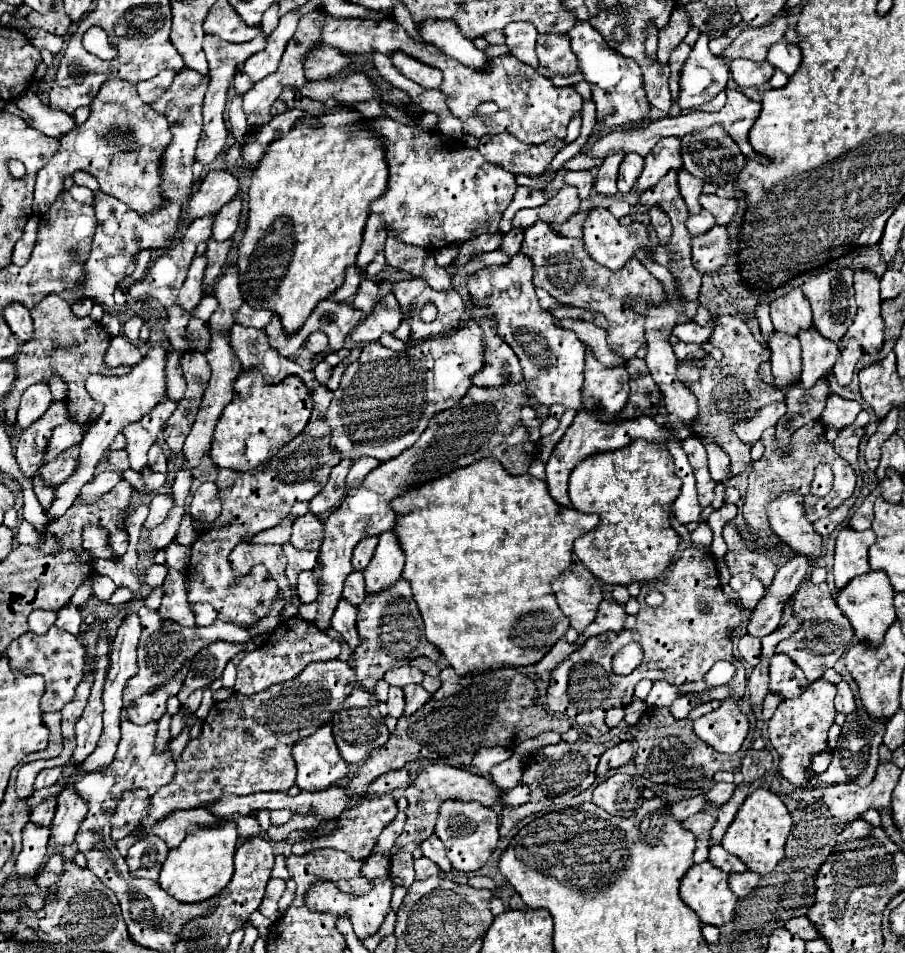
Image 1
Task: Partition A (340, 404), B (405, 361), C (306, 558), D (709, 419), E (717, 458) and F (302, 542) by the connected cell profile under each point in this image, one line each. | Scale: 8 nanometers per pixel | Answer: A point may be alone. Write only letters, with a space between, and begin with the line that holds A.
A B
C
D
E
F

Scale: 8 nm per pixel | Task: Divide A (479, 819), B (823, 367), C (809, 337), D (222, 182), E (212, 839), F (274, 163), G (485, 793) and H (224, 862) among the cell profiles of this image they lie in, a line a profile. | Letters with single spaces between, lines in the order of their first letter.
A
B C
D
E H
F
G

